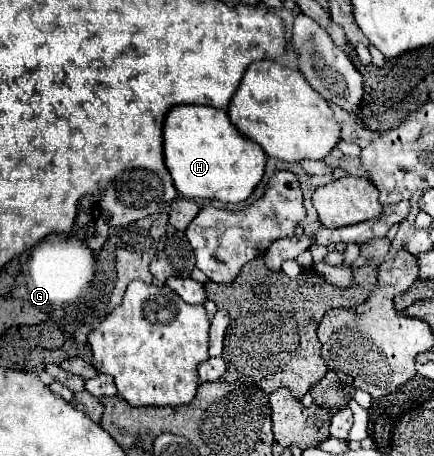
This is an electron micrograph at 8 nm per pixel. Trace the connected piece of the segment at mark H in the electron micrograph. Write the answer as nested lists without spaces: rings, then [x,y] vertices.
[[[173,105],[163,123],[163,155],[175,189],[189,199],[217,199],[221,203],[245,201],[265,171],[267,155],[245,139],[223,109],[205,105]]]

